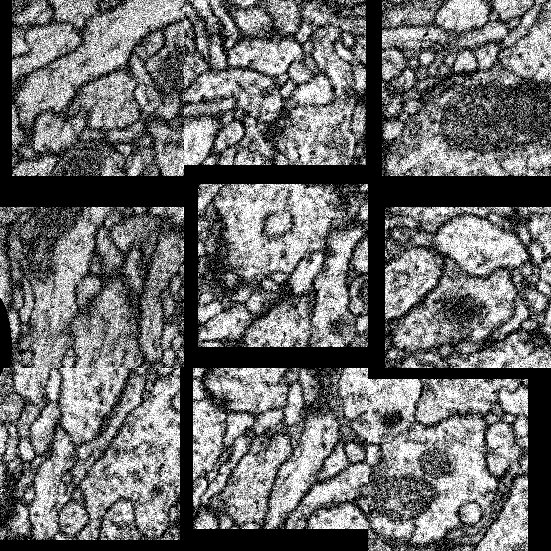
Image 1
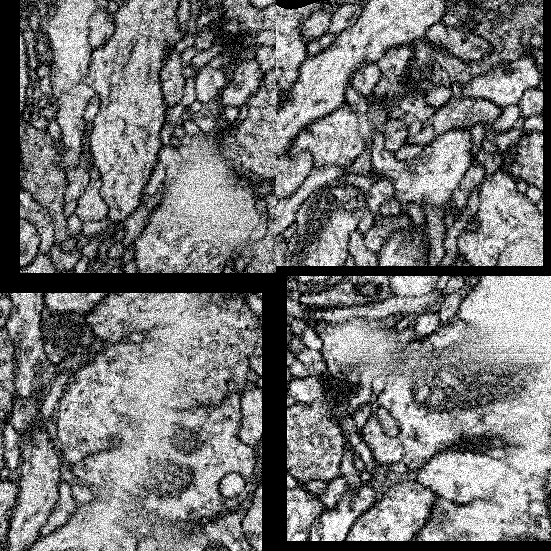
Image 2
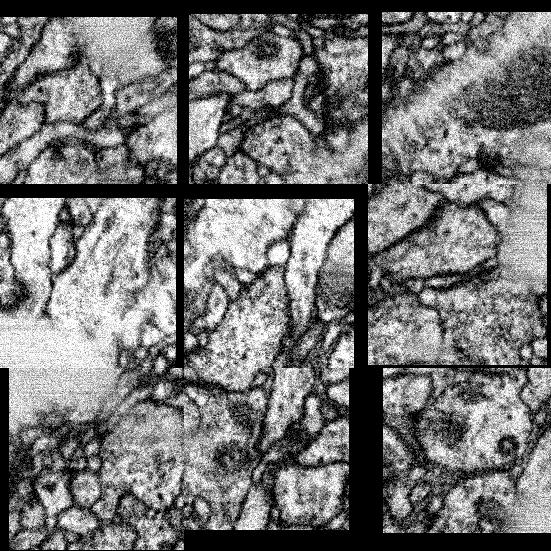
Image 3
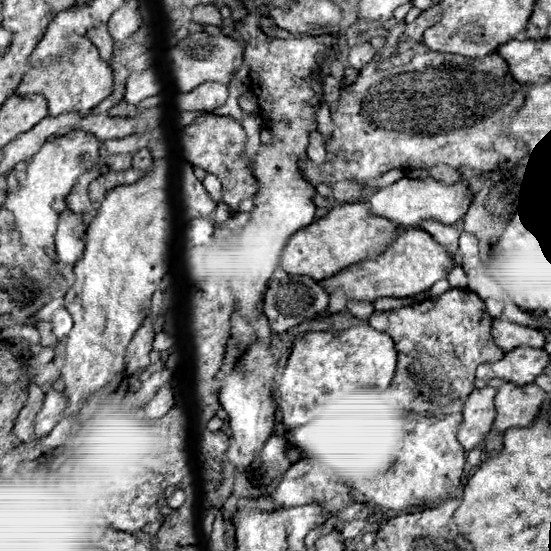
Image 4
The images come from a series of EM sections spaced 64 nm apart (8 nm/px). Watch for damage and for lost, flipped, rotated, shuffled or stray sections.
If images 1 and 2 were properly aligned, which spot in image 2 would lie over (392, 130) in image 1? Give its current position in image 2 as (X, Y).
(361, 405)

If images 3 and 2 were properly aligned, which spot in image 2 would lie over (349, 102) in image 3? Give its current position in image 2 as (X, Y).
(343, 383)

